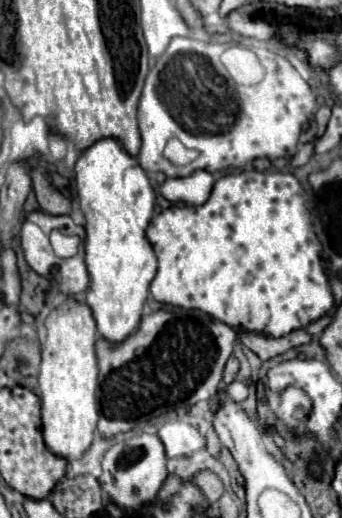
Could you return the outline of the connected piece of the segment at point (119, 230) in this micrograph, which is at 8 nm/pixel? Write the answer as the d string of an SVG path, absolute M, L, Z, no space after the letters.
M100 139L88 151L78 157L76 163L76 189L78 189L78 205L84 213L84 263L90 275L90 285L86 289L84 301L92 311L98 333L110 343L122 343L126 337L136 333L140 319L144 315L144 303L148 297L148 287L156 275L156 255L152 245L146 239L146 227L152 219L154 211L154 187L148 175L142 171L138 161L122 151L116 139Z

